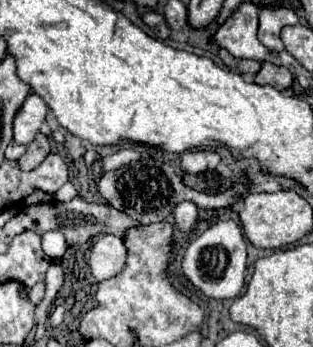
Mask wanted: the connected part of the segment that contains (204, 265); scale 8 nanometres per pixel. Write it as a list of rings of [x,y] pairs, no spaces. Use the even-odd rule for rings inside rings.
[[[228,219],[218,221],[210,229],[206,229],[198,239],[194,239],[182,259],[182,275],[206,297],[212,299],[234,299],[240,295],[244,287],[246,275],[246,239],[242,235],[240,223]]]

